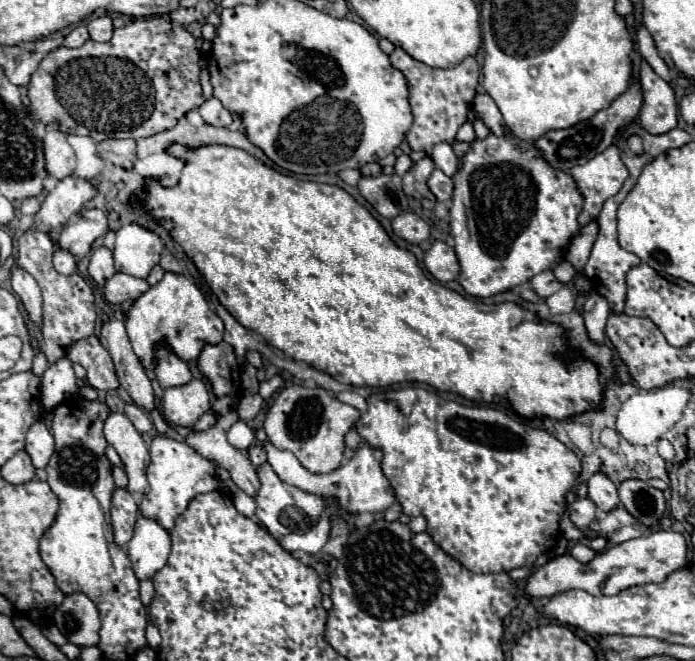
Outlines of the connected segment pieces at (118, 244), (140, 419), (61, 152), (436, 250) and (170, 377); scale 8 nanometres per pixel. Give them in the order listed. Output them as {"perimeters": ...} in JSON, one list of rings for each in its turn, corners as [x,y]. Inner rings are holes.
{"perimeters":[[[[127,224],[117,230],[113,248],[115,270],[135,278],[147,278],[151,268],[159,264],[161,250],[163,242],[157,234],[137,224]]],[[[127,404],[125,406],[125,416],[133,422],[133,426],[137,428],[137,432],[149,432],[149,430],[153,430],[153,422],[149,420],[149,416],[145,414],[143,408],[139,408],[135,404]]],[[[57,124],[47,126],[47,136],[43,140],[45,168],[51,178],[63,180],[75,170],[75,152],[67,144],[67,136],[57,130]]],[[[441,240],[433,242],[433,246],[425,252],[423,264],[431,272],[431,276],[437,278],[439,282],[449,282],[459,276],[459,262],[455,250]]],[[[157,348],[155,358],[157,358],[155,374],[157,374],[157,382],[161,388],[183,386],[193,378],[187,362],[177,358],[169,348]]]]}

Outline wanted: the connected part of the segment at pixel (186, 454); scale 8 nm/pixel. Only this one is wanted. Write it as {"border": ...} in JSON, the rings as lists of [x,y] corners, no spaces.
{"border":[[[155,436],[151,442],[151,462],[147,468],[147,480],[149,480],[149,492],[143,496],[139,504],[139,512],[145,518],[151,518],[159,522],[165,530],[171,530],[175,526],[177,516],[181,516],[187,508],[187,504],[203,492],[213,492],[219,488],[219,478],[215,474],[213,464],[199,456],[195,448],[191,448],[185,442],[177,442],[173,438]]]}

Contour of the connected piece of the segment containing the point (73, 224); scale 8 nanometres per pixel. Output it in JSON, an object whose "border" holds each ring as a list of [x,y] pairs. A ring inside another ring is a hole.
{"border":[[[93,210],[93,220],[85,218],[83,212],[79,212],[63,228],[59,236],[59,246],[63,250],[69,250],[77,258],[85,258],[87,252],[91,250],[93,240],[97,240],[105,232],[107,232],[107,218],[101,210]]]}

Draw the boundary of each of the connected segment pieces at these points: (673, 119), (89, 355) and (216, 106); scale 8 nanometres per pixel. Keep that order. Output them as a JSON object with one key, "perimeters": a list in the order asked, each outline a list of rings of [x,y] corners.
{"perimeters":[[[[645,58],[641,60],[639,80],[643,86],[645,102],[637,122],[651,134],[669,132],[677,126],[677,102],[671,86],[655,74],[655,70]]],[[[89,336],[71,344],[71,348],[67,348],[67,358],[87,370],[87,382],[95,390],[107,392],[119,386],[113,360],[97,336]]],[[[217,98],[207,100],[201,108],[199,108],[201,118],[211,124],[211,126],[229,126],[233,122],[233,116],[223,108],[223,104]]]]}

